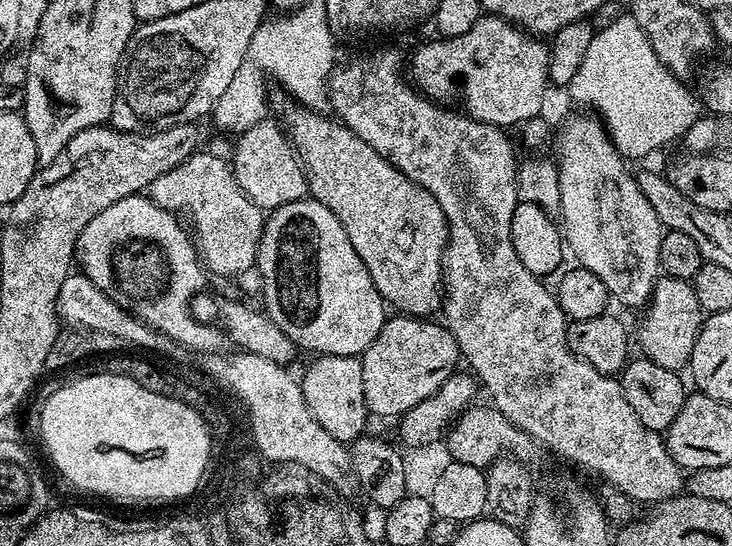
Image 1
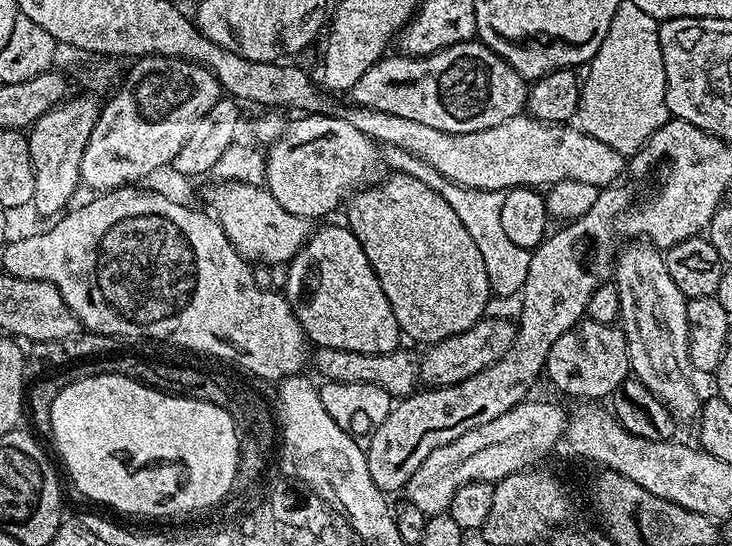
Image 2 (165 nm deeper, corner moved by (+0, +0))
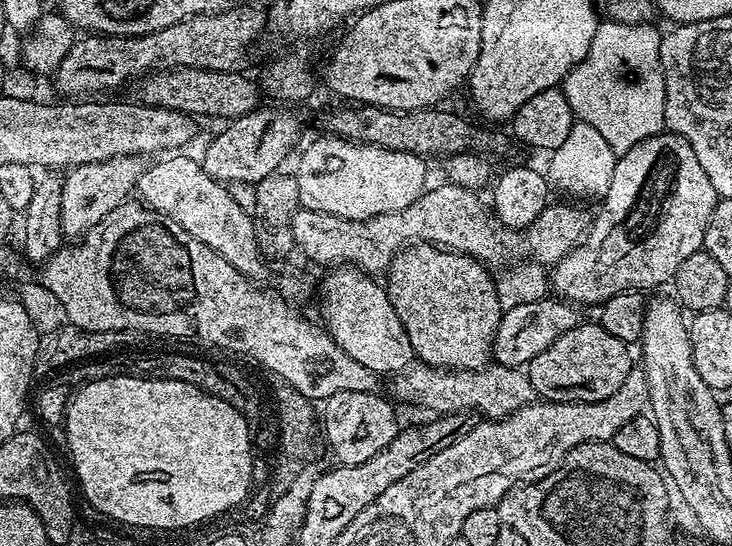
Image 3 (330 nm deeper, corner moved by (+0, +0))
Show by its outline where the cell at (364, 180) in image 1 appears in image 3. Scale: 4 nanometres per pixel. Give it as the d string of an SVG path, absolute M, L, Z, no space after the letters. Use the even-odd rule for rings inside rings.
M423 242L397 256L386 273L386 287L417 361L453 372L489 367L502 309L497 281L487 271L473 256Z

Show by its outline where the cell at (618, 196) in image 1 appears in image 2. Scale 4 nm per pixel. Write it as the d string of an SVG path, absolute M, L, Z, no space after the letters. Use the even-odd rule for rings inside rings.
M655 246L644 247L648 248L621 247L614 260L614 283L620 303L619 323L628 343L630 372L668 407L677 421L688 420L691 416L693 419L700 415L702 396L696 393L696 388L688 377L688 300L670 278L661 249Z

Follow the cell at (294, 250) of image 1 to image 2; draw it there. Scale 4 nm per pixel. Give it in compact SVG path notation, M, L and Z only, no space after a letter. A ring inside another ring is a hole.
M328 224L325 228L317 227L312 235L308 237L300 252L290 262L288 272L288 285L282 288L283 295L288 298L288 305L292 308L292 313L298 318L298 322L302 326L305 336L316 348L333 348L334 350L354 350L358 354L386 354L387 352L395 352L401 347L402 333L398 322L394 318L394 310L390 306L390 302L386 302L386 294L382 294L382 286L378 282L378 278L374 274L374 270L370 266L370 258L366 258L366 250L362 250L362 246L358 242L358 238L354 238L354 234L347 228L336 224Z

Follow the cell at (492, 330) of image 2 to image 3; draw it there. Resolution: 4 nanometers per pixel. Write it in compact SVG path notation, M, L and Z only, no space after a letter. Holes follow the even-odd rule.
M545 298L505 311L500 317L494 341L495 363L506 368L528 366L538 354L545 352L558 338L562 338L568 331L573 331L581 323L580 312L577 305L563 298Z

